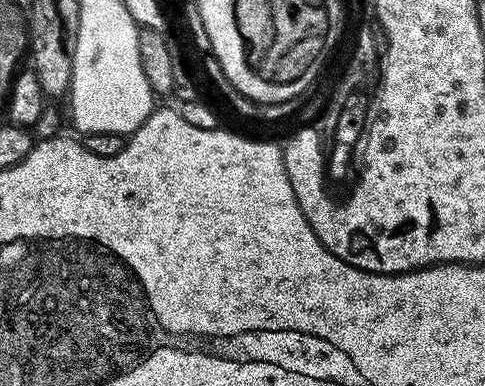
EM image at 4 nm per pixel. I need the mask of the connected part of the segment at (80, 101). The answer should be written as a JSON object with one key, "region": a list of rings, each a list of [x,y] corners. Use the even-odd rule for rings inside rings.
{"region":[[[136,25],[132,33],[77,33],[68,100],[72,107],[72,121],[78,130],[131,135],[152,113],[156,97],[142,71],[139,30]]]}

